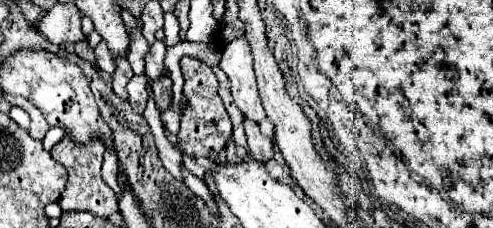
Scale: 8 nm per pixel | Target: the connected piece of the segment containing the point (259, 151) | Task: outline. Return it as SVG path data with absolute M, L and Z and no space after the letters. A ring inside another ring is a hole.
M245 120L245 134L247 134L247 144L249 144L247 150L251 158L255 158L257 162L267 162L273 158L271 138L265 138L257 124L253 124L251 120Z

